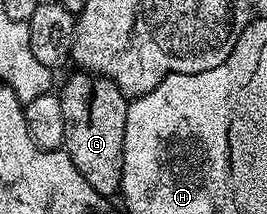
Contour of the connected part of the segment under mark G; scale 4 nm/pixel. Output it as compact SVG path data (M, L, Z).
M82 69L74 72L63 83L63 91L58 92L61 101L61 113L65 113L65 137L63 138L62 150L67 152L67 156L77 165L77 173L97 189L97 193L104 197L118 196L119 186L123 176L123 146L125 145L125 121L127 120L127 104L129 102L126 95L121 93L121 89L111 79L106 79L103 75L92 75L90 71Z

